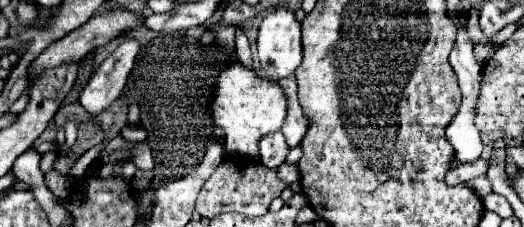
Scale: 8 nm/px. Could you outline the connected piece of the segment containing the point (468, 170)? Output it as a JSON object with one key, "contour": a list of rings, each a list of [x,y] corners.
{"contour":[[[480,158],[478,164],[460,164],[460,166],[454,168],[452,172],[448,172],[446,182],[448,182],[448,184],[460,184],[460,182],[468,182],[468,180],[478,178],[478,176],[486,176],[490,166],[492,166],[490,158],[488,158],[488,160]]]}

